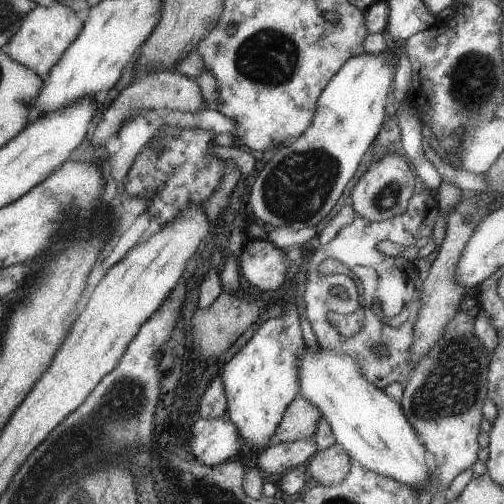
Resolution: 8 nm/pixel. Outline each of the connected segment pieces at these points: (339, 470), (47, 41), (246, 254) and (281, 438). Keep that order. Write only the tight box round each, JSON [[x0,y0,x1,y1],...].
[[308,443,354,485],[1,2,83,80],[238,239,287,292],[272,393,321,443]]

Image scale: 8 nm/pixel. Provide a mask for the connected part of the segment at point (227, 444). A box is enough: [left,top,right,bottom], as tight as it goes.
[184,417,244,466]

